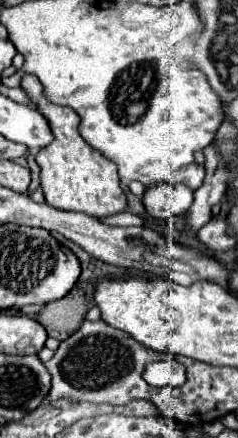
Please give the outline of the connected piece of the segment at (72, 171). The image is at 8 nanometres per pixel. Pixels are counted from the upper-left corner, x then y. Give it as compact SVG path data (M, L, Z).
M25 75L21 81L21 87L31 95L31 99L37 103L39 111L49 119L53 127L53 143L39 151L37 163L41 167L41 189L45 193L45 199L51 207L61 211L81 211L95 219L103 219L115 213L123 213L127 209L127 195L121 189L117 165L109 163L103 155L97 155L89 143L79 133L81 117L71 107L61 107L51 103L45 93L43 85L37 77Z

